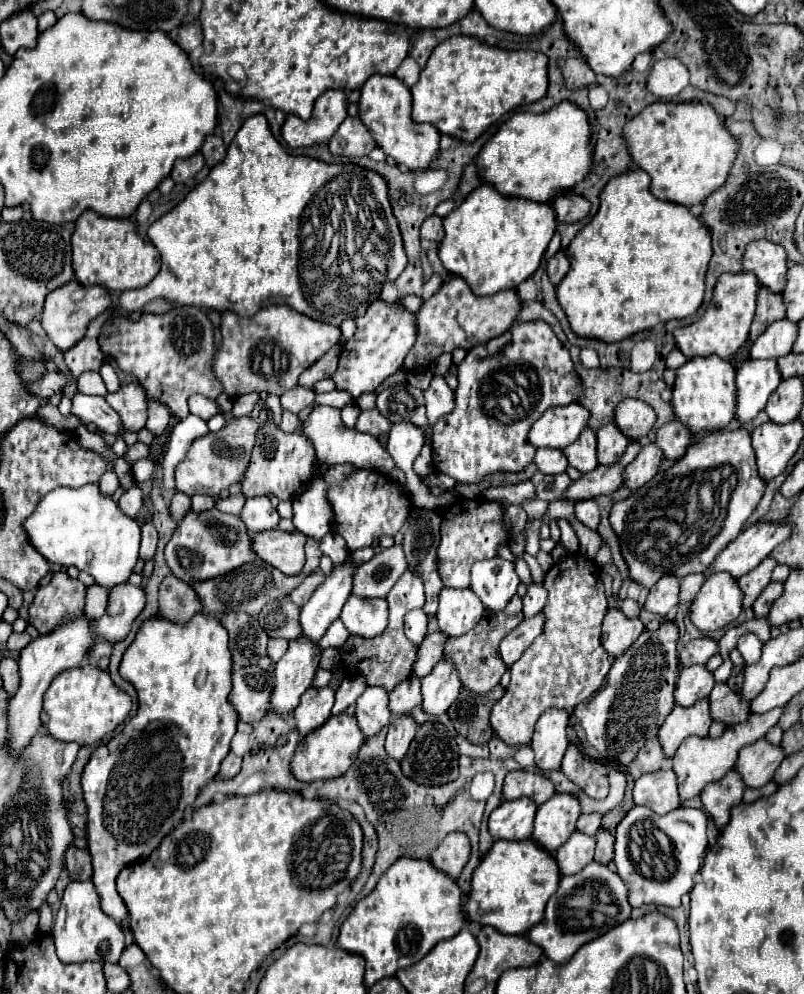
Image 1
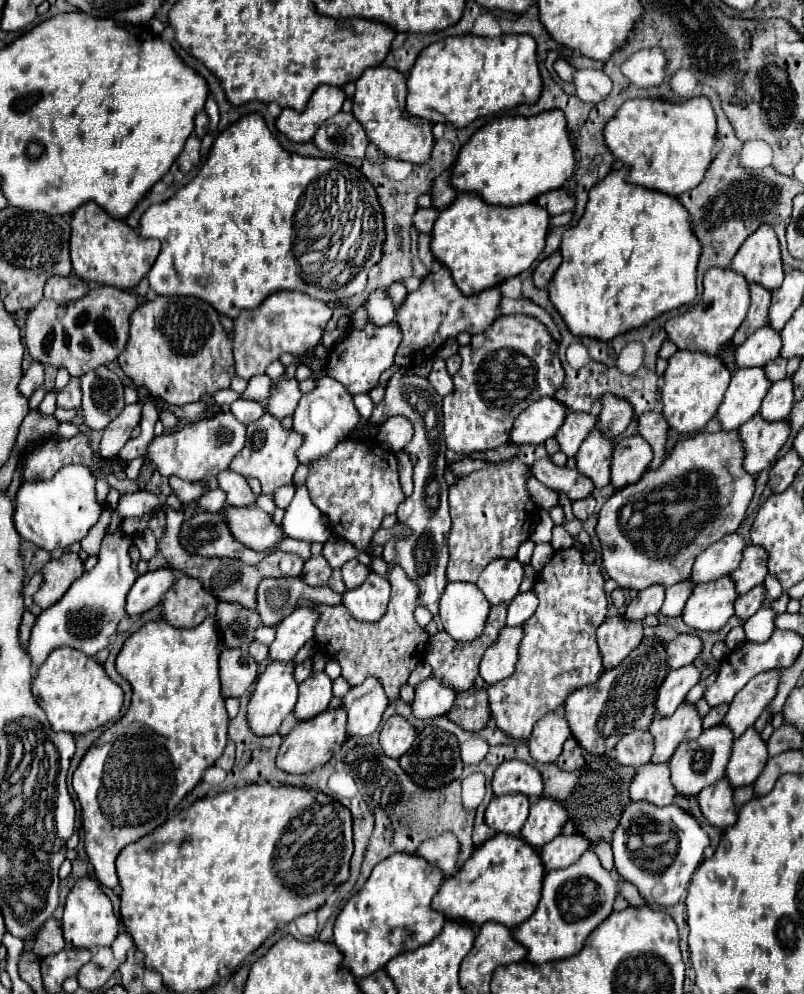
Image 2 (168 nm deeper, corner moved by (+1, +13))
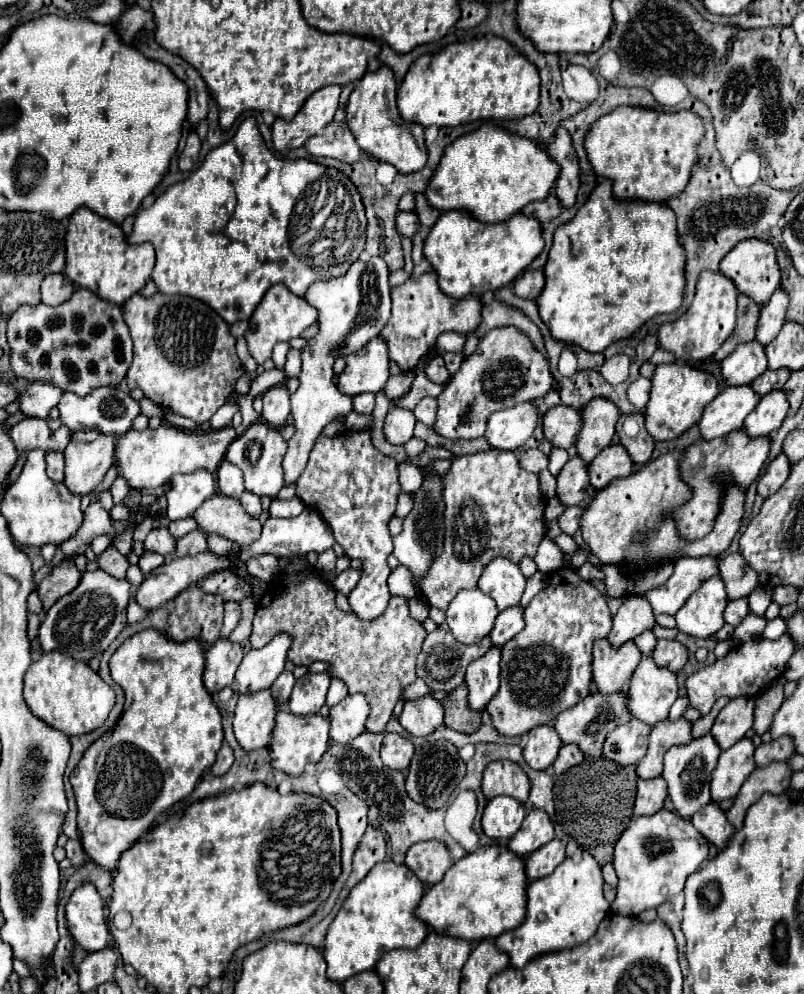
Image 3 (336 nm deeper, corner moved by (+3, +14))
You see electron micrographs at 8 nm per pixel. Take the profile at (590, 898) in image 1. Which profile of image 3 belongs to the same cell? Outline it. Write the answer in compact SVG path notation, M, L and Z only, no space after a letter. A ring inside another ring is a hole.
M582 850L580 854L566 858L550 876L534 880L528 886L528 914L524 924L500 934L496 938L496 946L508 952L512 966L524 968L530 960L542 954L568 950L588 942L598 924L610 912L610 904L606 902L602 888L602 868L590 852Z

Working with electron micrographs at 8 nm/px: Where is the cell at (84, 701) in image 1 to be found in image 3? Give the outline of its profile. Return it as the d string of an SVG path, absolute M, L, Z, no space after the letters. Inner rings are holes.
M62 652L42 654L38 662L30 664L24 676L24 698L34 716L46 720L52 728L64 732L66 736L96 730L116 704L114 690L104 684L104 680L100 680L100 676L86 662L78 662Z

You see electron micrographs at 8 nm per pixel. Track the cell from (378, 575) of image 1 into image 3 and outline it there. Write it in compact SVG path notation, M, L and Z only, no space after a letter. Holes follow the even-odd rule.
M346 568L344 572L340 572L340 576L334 580L334 590L342 592L348 596L348 592L352 592L352 588L358 584L362 570L354 570L354 568Z

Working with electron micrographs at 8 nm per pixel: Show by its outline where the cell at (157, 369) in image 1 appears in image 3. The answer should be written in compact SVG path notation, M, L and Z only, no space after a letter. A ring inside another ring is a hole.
M156 292L152 298L134 294L124 302L122 312L134 340L134 360L126 374L128 388L140 388L154 404L192 418L198 424L210 420L212 414L234 394L234 384L244 372L236 356L236 340L230 336L228 324L200 300L188 296L166 296L160 292Z

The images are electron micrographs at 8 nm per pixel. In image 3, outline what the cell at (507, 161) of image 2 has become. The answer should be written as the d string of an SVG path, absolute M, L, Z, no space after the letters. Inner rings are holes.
M482 124L478 130L456 138L444 150L426 196L430 206L438 210L470 210L478 220L500 222L518 214L528 202L548 196L558 176L560 164L536 140L494 124Z

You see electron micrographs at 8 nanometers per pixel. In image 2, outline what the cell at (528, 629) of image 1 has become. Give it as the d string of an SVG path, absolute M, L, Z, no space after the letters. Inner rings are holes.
M504 627L500 637L486 649L480 663L480 677L486 685L494 685L514 673L520 641L522 627Z

